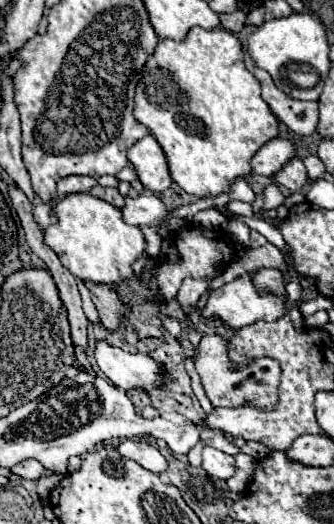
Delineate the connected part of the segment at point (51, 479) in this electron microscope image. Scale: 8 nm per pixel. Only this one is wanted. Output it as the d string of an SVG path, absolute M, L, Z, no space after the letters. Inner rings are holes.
M45 475L39 479L39 485L37 485L37 495L47 501L49 499L49 493L59 485L59 481L63 479L65 475Z

